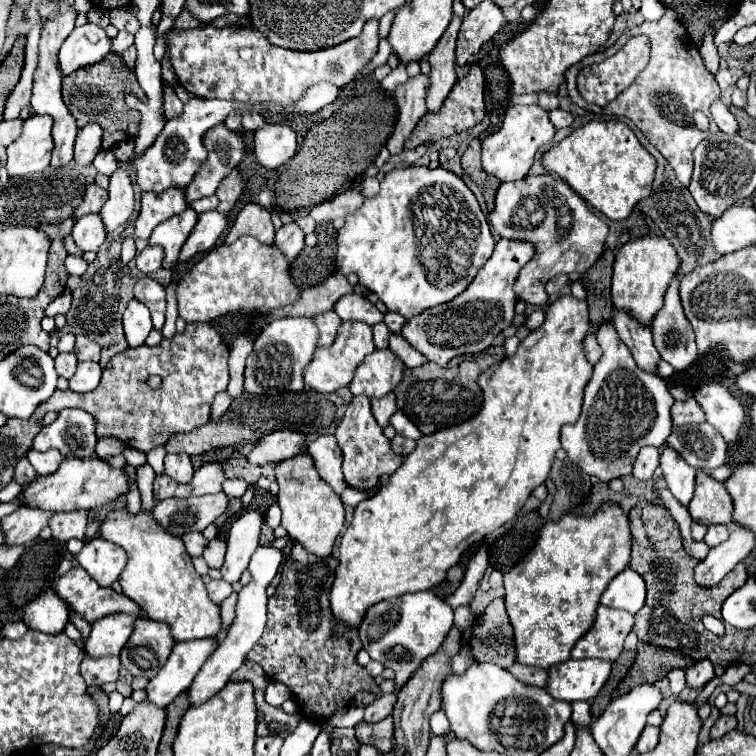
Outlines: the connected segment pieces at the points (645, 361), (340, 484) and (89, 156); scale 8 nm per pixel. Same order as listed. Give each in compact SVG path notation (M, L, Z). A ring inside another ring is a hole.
M614 308L614 328L622 342L630 348L636 364L646 372L656 374L656 362L660 360L660 354L654 348L650 328L634 320L634 316L622 308Z
M318 436L308 444L308 452L316 462L318 474L332 486L336 494L342 494L346 482L342 478L342 450L338 448L336 436Z
M86 124L76 136L74 162L80 166L92 164L94 156L100 152L100 146L102 146L102 128L98 124Z

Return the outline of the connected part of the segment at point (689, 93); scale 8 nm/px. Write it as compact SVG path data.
M666 8L666 14L658 22L642 22L638 26L628 28L620 36L620 40L614 42L610 48L606 48L602 54L588 56L582 62L570 66L566 72L570 98L578 106L582 106L582 96L576 88L576 76L578 76L578 70L582 70L582 64L592 64L592 58L612 56L634 34L646 34L650 38L650 42L652 42L650 62L616 100L612 100L604 108L598 108L598 114L630 118L642 130L642 134L650 140L650 144L656 146L658 152L668 160L668 164L674 168L682 186L688 186L690 176L692 176L692 150L698 146L700 140L704 140L704 132L694 126L692 114L696 110L700 110L710 118L710 104L720 98L720 86L718 86L716 78L704 66L704 62L698 54L698 48L688 38L686 28L674 8Z

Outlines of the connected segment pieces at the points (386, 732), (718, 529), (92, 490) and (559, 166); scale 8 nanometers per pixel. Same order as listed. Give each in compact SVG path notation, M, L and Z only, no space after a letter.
M386 716L380 722L360 722L356 726L356 738L360 744L372 744L376 746L382 754L392 750L392 736L394 736L394 724L392 724L392 716Z
M710 524L704 542L706 542L708 546L714 548L714 546L722 544L722 542L728 538L728 532L730 532L730 528L728 528L726 524Z
M66 458L58 472L50 476L38 476L26 484L20 492L22 506L40 508L48 512L68 512L68 510L90 510L116 500L120 494L128 492L128 478L124 470L110 468L100 458Z
M610 120L588 122L576 128L570 136L544 152L542 166L548 172L558 174L574 192L610 220L624 220L630 216L638 200L650 194L656 160L624 122Z

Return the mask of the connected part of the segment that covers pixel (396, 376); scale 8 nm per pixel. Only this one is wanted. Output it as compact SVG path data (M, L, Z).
M374 350L356 368L348 388L354 396L366 394L368 398L382 398L402 380L402 370L402 360L396 360L390 350Z

